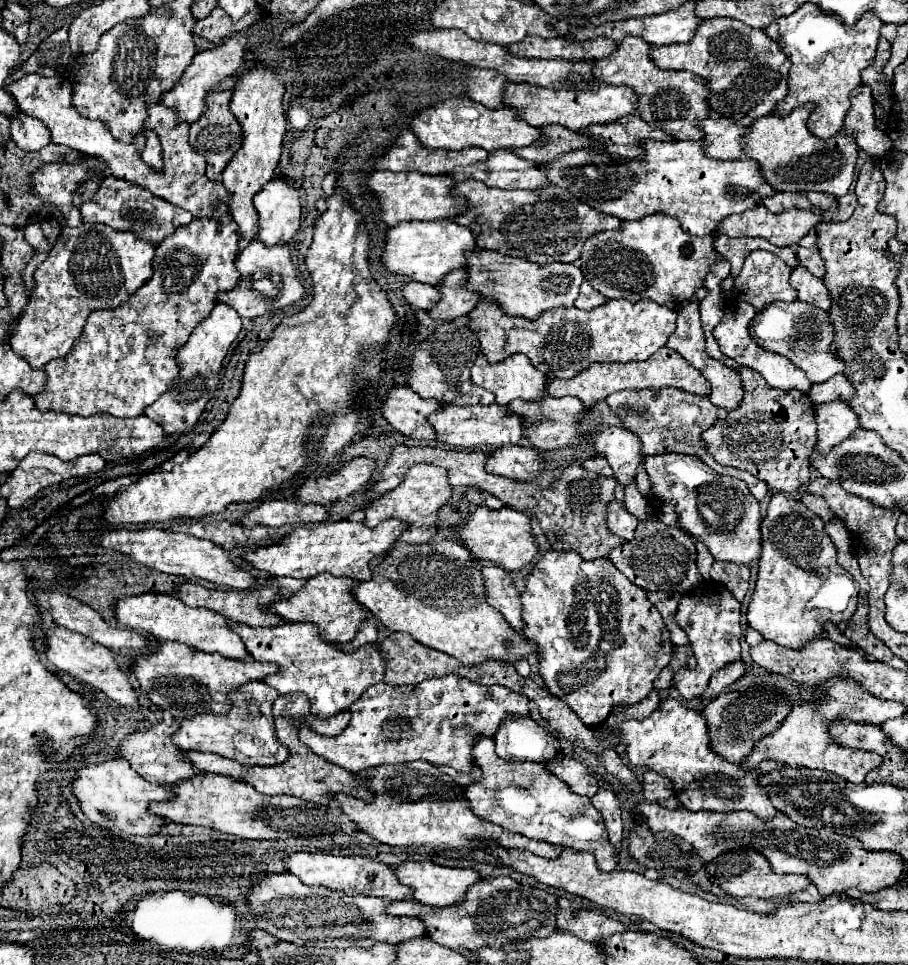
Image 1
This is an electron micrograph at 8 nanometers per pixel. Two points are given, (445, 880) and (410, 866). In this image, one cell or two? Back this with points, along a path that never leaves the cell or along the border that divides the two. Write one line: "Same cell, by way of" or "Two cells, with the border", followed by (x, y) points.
Same cell, by way of (440, 882)

